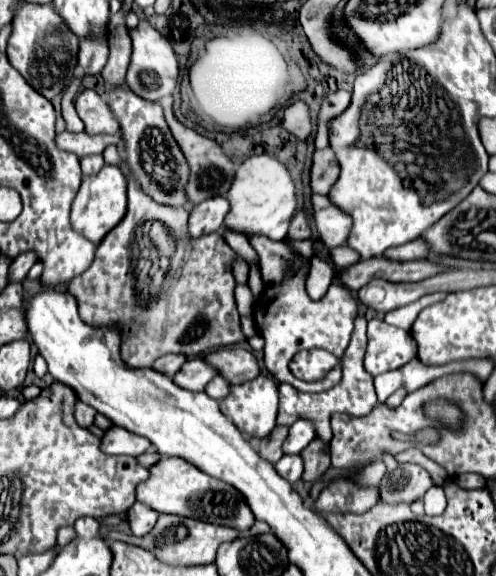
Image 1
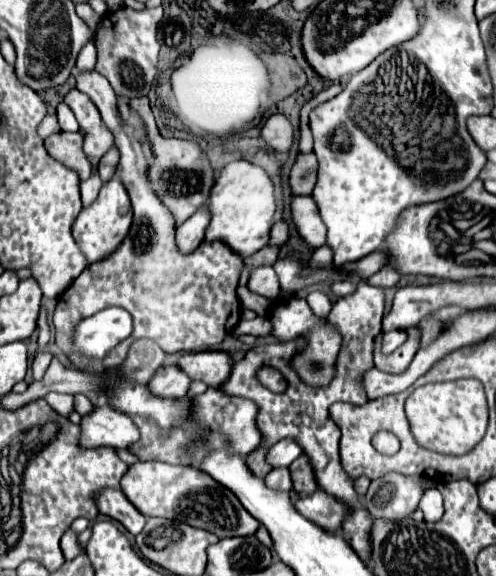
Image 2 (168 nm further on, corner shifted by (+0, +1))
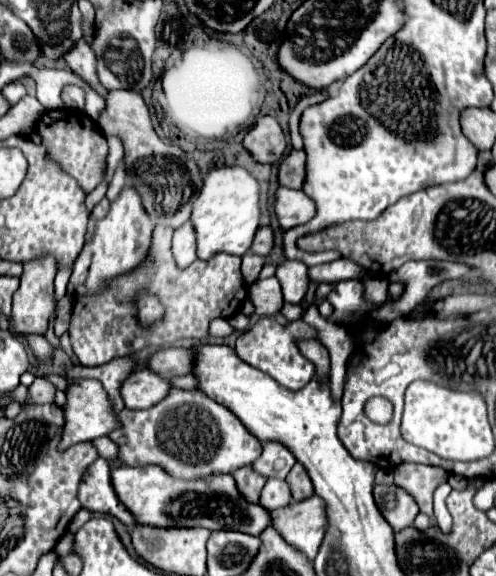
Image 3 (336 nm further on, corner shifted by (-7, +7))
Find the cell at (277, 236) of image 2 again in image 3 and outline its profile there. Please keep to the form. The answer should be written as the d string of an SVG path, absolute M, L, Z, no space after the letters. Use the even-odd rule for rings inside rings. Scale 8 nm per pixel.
M263 226L257 230L253 244L251 244L251 252L259 254L259 256L267 256L273 248L273 230L271 226Z

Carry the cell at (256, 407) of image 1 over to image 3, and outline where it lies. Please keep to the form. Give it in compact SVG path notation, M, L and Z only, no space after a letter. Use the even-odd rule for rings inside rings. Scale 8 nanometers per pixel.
M171 388L169 394L157 402L155 406L147 410L129 410L123 408L119 414L119 428L109 432L107 436L117 444L117 458L115 464L125 466L159 466L167 474L183 480L195 480L195 478L207 478L213 474L231 474L237 468L249 466L257 460L261 442L247 432L247 428L239 422L235 414L231 414L225 406L217 404L209 396L205 396L199 390L181 390Z

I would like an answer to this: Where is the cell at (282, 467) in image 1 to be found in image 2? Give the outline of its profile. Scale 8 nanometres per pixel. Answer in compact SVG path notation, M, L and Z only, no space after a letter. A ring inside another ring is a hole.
M274 468L274 470L270 470L266 480L268 480L268 486L272 486L272 488L292 490L292 478L290 478L290 470L288 468Z

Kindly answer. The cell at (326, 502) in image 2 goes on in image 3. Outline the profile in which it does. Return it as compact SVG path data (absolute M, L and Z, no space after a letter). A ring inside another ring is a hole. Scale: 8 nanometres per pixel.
M319 496L287 504L271 512L271 526L287 544L313 560L325 534L325 508Z

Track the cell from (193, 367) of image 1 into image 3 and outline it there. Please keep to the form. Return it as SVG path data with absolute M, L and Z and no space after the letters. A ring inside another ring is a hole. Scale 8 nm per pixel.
M137 370L127 376L121 384L121 398L127 408L143 410L167 396L171 384L165 378L159 378L151 370Z

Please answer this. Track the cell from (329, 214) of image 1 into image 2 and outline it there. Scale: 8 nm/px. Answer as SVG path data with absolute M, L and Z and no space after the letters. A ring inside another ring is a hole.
M294 196L292 200L292 220L298 228L298 234L312 248L326 244L326 226L320 218L318 206L312 196Z

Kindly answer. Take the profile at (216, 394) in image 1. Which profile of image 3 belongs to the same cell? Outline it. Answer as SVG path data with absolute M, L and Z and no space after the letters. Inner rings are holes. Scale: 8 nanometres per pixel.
M187 374L187 376L173 376L173 378L169 380L169 384L175 386L175 388L183 388L183 390L193 390L193 388L197 388L197 380L195 380L195 376L191 376L191 374Z

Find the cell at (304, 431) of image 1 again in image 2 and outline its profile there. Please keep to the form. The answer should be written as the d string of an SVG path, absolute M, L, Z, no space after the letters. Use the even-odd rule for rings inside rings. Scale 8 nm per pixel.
M284 438L268 448L268 464L276 466L290 466L302 454L300 444L294 438Z

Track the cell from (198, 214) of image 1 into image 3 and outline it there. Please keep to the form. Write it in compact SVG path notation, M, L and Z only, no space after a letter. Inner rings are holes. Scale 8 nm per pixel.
M185 222L173 234L173 256L179 268L187 268L191 262L197 260L195 256L195 232L191 232L191 222Z

